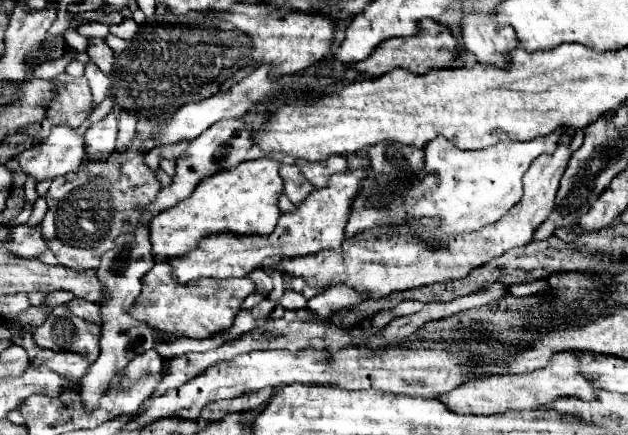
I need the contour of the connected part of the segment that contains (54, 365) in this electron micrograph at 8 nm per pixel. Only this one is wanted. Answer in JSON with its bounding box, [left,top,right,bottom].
[31,349,89,379]

